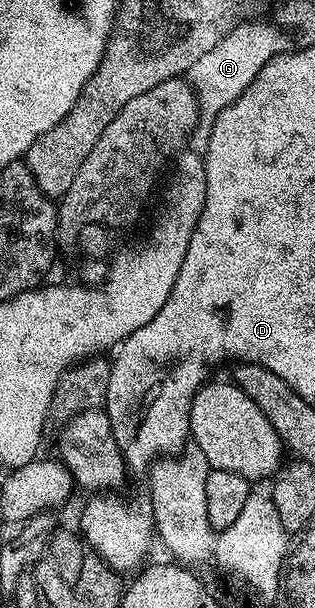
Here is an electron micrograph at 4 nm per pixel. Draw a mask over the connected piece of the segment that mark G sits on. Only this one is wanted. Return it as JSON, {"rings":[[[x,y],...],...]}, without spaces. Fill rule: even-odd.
{"rings":[[[245,21],[239,23],[231,33],[222,37],[210,53],[202,53],[198,61],[188,70],[187,80],[192,84],[196,100],[200,106],[200,121],[196,124],[190,136],[190,150],[198,156],[203,157],[210,141],[210,129],[214,121],[224,109],[238,97],[262,73],[262,69],[272,60],[275,55],[281,54],[289,46],[290,39],[279,27],[268,23],[256,23],[257,21]]]}

